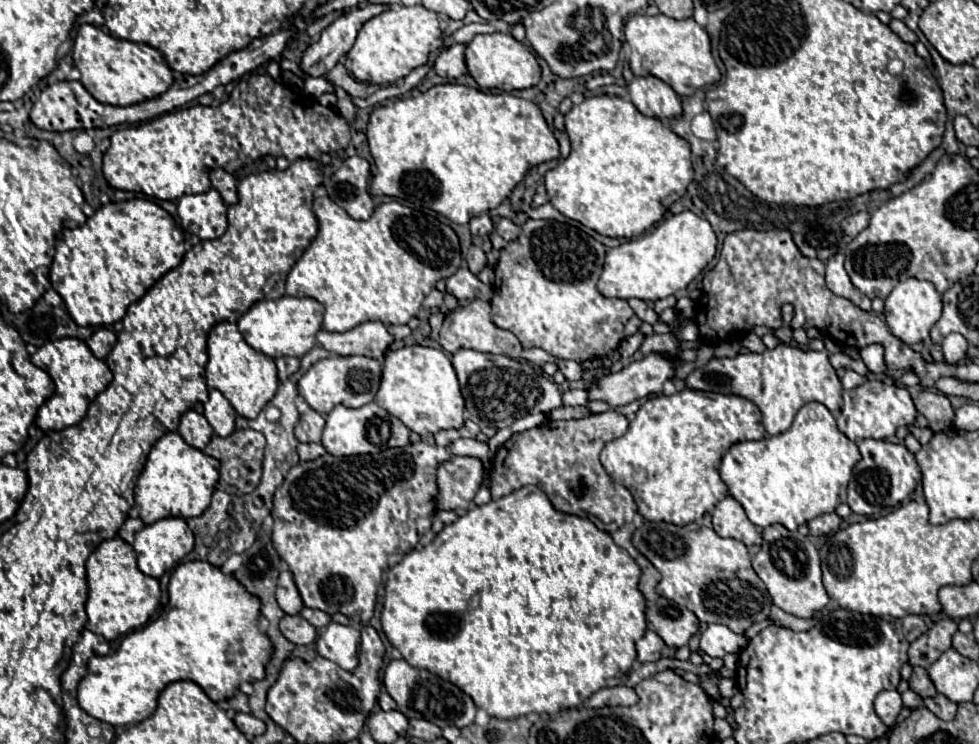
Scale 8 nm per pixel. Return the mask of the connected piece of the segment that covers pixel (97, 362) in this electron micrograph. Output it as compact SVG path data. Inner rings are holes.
M66 337L42 345L32 355L32 363L44 369L56 385L54 395L42 405L36 417L36 423L42 431L62 431L70 425L80 423L86 417L92 397L98 397L98 393L102 393L112 381L112 371L108 369L108 365L102 359L94 357L94 353L88 349L84 341L74 337Z

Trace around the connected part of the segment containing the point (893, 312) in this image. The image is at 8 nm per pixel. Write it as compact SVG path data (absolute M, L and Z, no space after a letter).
M906 279L898 283L892 293L886 297L886 307L884 307L884 319L890 331L904 341L906 345L916 345L928 339L932 325L942 317L942 295L934 289L932 283L928 281L918 281L918 279Z

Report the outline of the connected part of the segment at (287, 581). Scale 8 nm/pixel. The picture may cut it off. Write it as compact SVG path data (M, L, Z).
M282 571L278 577L278 589L276 589L276 599L280 609L286 615L298 615L298 611L302 611L304 603L302 597L294 585L294 579L290 575L290 571Z

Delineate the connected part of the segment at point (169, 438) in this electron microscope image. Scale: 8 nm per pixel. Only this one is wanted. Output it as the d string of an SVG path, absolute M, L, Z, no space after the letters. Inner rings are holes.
M178 433L162 435L154 443L146 459L146 465L136 481L134 497L136 497L136 509L140 513L140 519L146 525L150 525L164 517L180 517L180 519L200 517L210 505L212 493L220 477L218 469L220 463L216 459L202 453L200 449L190 447Z

